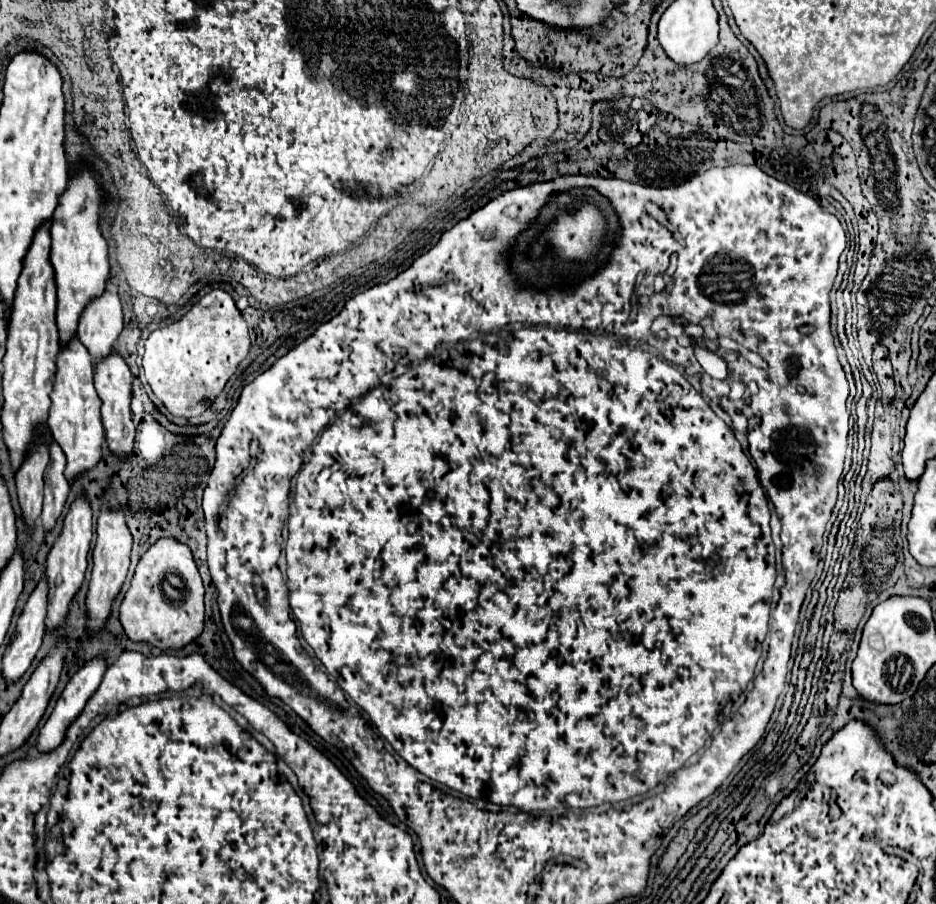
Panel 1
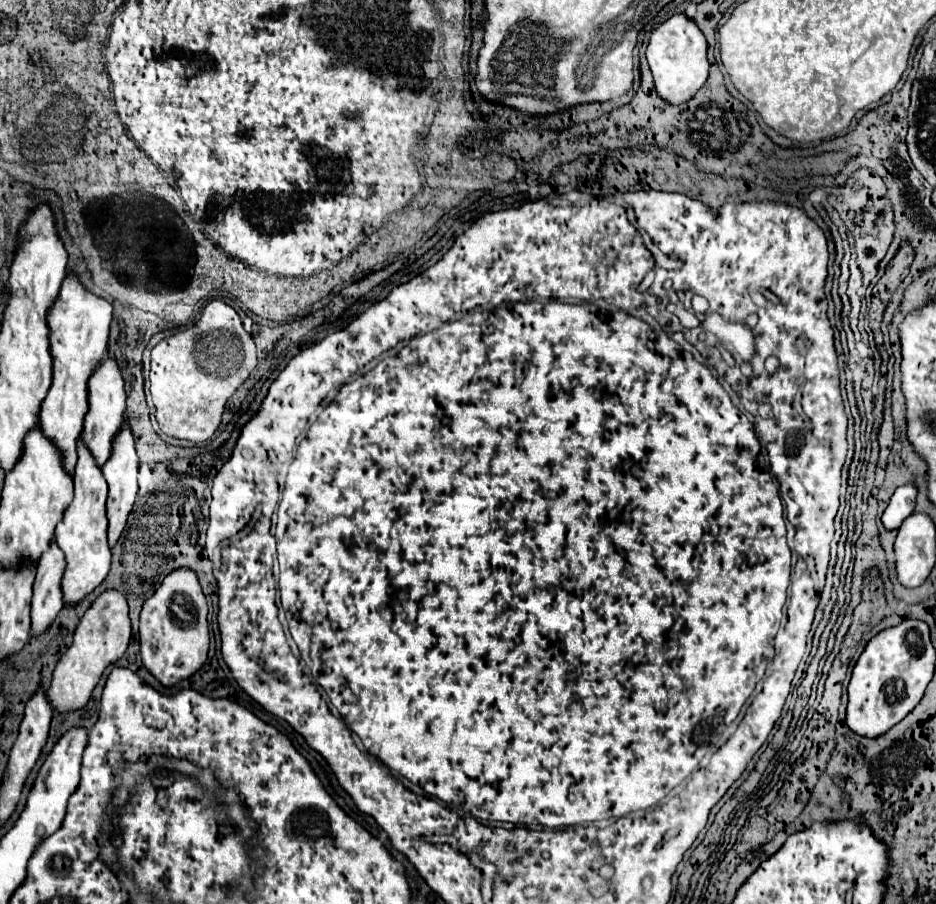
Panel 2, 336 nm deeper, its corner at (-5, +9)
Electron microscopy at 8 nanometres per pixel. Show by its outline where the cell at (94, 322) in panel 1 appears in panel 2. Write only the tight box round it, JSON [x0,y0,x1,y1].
[85,356,125,468]

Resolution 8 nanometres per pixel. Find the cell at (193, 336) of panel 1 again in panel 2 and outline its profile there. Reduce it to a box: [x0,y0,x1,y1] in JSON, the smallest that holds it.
[149,300,255,444]

